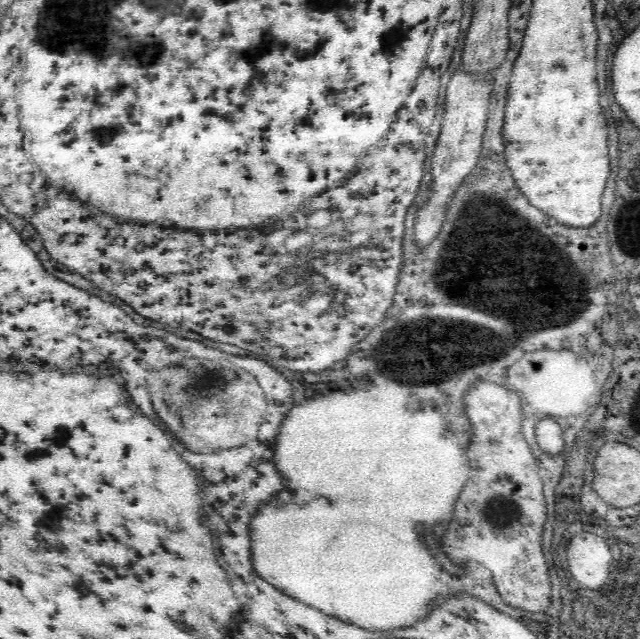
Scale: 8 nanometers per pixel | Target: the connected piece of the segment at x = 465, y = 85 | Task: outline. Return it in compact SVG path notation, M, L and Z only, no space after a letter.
M457 71L449 81L442 129L430 163L429 194L417 208L414 217L412 236L418 251L425 251L440 236L441 229L447 221L449 205L453 203L457 189L463 185L465 177L469 177L479 163L479 153L481 153L483 133L485 133L485 119L487 119L487 103L493 89L491 83L487 85L483 77L485 75L481 75L481 79L469 77Z

